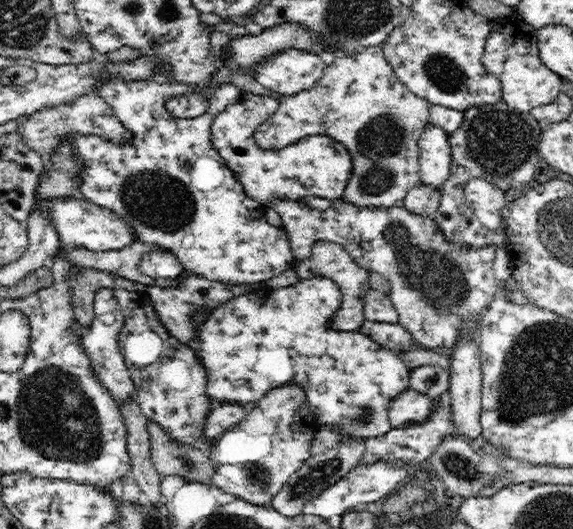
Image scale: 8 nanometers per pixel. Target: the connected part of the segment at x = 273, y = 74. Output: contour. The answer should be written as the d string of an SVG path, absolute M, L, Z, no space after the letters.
M288 47L276 49L275 52L263 53L258 60L254 60L250 70L254 79L262 86L280 93L282 96L290 96L296 92L314 88L326 66L318 53L297 47Z

